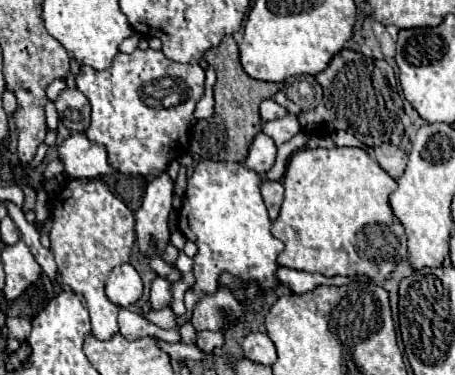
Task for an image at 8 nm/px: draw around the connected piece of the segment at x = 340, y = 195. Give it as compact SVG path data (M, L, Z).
M335 147L335 149L303 149L297 151L287 165L285 177L285 201L279 217L273 221L271 233L285 243L279 255L279 265L309 273L321 273L325 277L369 277L383 283L393 269L407 259L407 235L397 217L393 217L389 195L397 189L397 181L381 169L381 165L359 147Z

